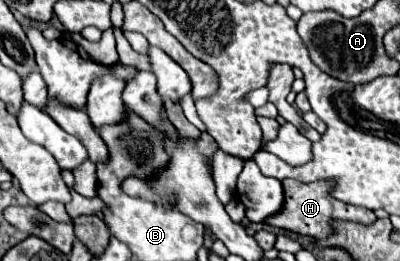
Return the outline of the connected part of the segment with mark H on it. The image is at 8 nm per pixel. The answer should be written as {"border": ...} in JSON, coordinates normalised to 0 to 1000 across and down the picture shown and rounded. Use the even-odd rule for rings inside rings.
{"border":[[[710,690],[710,751],[715,751],[715,812],[705,828],[685,828],[685,843],[665,843],[680,866],[735,881],[780,912],[815,912],[825,904],[825,843],[880,843],[880,851],[910,851],[930,858],[940,843],[940,820],[920,797],[885,797],[875,782],[855,782],[835,766],[815,736],[815,705],[805,697],[780,697],[780,705],[755,705],[740,690]]]}

